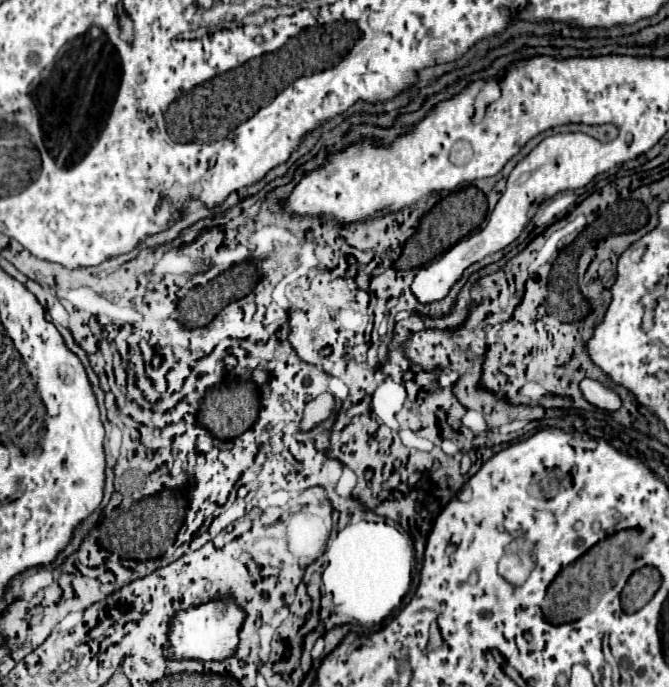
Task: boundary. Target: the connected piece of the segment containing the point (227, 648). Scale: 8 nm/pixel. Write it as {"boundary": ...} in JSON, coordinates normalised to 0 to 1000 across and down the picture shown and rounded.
{"boundary":[[[332,873],[315,875],[287,884],[284,889],[269,889],[257,901],[257,918],[251,924],[254,945],[251,956],[269,959],[308,959],[308,962],[332,962],[344,956],[356,939],[356,918],[365,907],[365,889],[359,889],[350,878],[332,878]]]}

